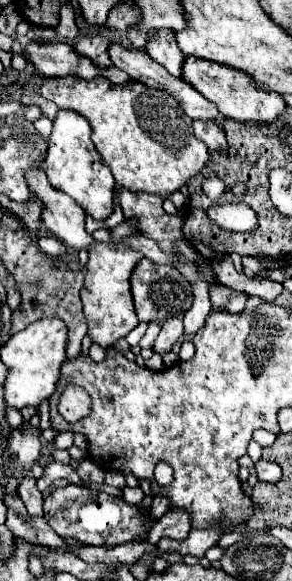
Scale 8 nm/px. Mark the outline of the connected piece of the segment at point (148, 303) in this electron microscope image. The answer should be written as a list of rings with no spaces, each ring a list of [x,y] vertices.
[[[142,259],[134,273],[132,273],[132,295],[134,295],[134,305],[136,305],[136,315],[140,321],[166,321],[170,317],[184,317],[184,313],[192,305],[192,287],[190,283],[178,273],[178,269],[170,265],[158,265],[152,263],[150,259]]]

